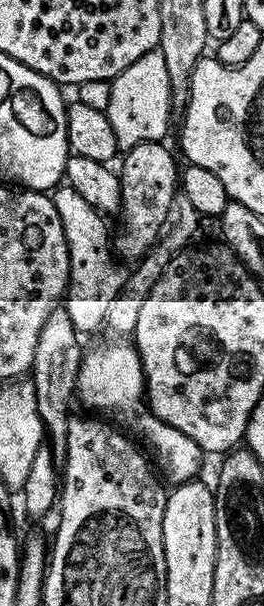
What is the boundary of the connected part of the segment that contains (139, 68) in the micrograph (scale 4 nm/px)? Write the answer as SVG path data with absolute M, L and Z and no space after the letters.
M161 50L143 53L135 65L127 65L127 69L123 69L123 73L116 75L111 82L113 88L107 114L118 148L128 149L140 143L164 140L164 135L169 131L173 90L167 77L167 61L163 61Z

